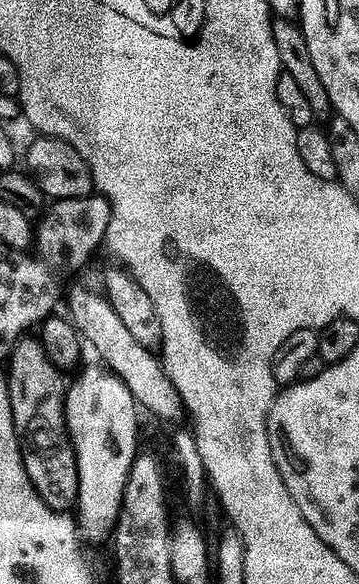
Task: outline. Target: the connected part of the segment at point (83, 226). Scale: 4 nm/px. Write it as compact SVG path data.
M99 196L78 200L57 201L56 206L39 219L35 227L35 249L48 256L52 266L65 266L68 270L80 270L96 254L96 249L108 237L112 206Z

